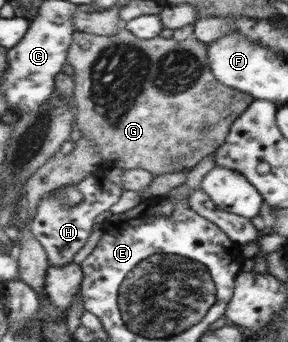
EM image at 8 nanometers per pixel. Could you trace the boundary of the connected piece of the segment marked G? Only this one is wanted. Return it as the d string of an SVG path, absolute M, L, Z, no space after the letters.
M124 26L118 34L112 36L100 36L97 34L74 33L70 50L67 52L67 63L74 68L74 98L75 107L78 110L76 127L80 129L81 135L84 135L88 141L92 141L98 151L100 151L101 159L104 162L112 161L121 164L126 170L142 169L152 173L155 177L173 172L189 172L203 158L214 153L222 144L230 133L230 125L238 119L238 116L246 110L252 103L252 95L248 95L223 85L211 73L209 62L207 59L207 48L205 44L191 37L183 41L175 41L174 39L164 39L162 37L139 39Z

